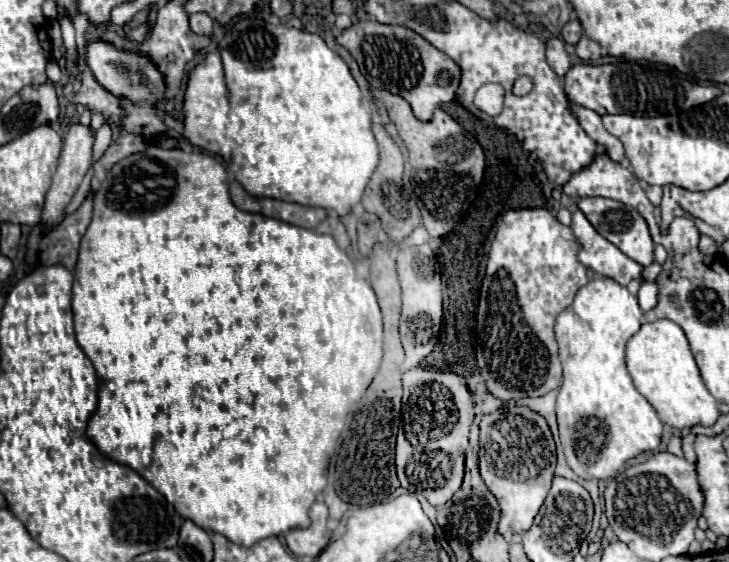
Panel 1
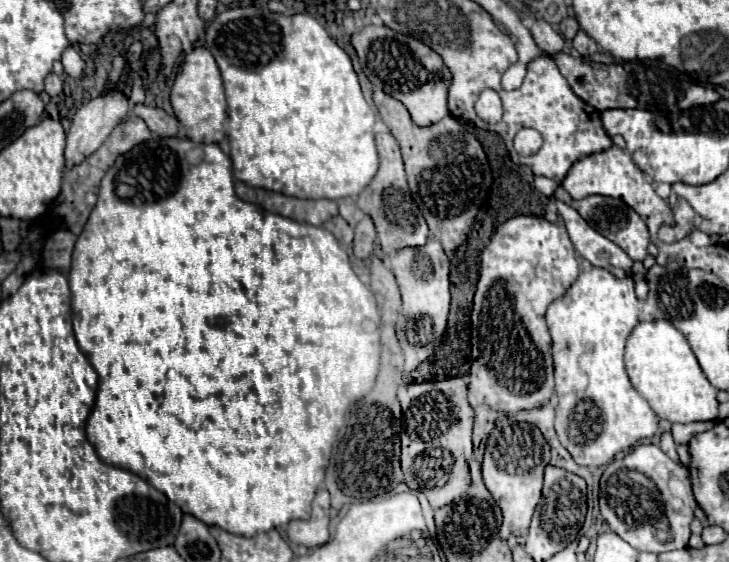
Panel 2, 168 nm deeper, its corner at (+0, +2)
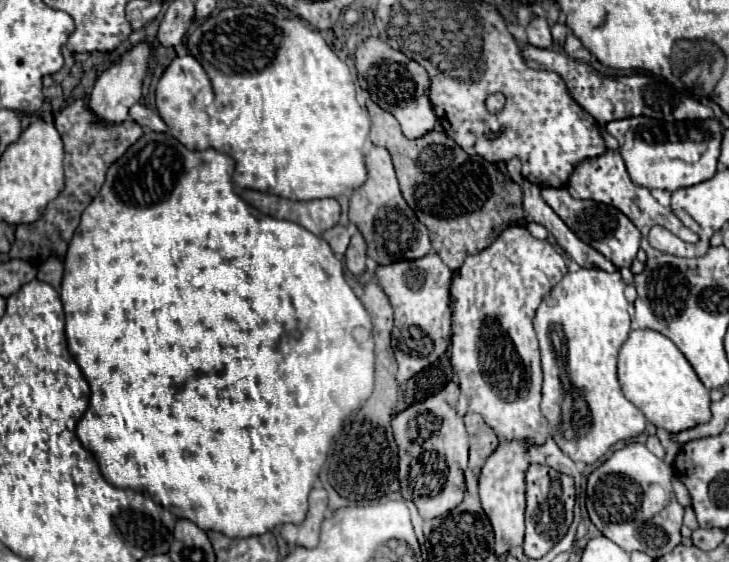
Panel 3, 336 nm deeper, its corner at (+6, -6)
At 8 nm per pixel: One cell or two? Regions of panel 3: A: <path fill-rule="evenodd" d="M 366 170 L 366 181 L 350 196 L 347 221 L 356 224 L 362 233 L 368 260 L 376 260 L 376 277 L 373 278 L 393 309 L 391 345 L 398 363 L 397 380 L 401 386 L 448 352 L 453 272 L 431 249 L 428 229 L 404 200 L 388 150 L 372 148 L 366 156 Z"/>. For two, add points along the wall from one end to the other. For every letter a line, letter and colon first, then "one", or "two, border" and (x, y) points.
A: two, border (432, 250), (416, 259), (403, 259), (376, 265)

